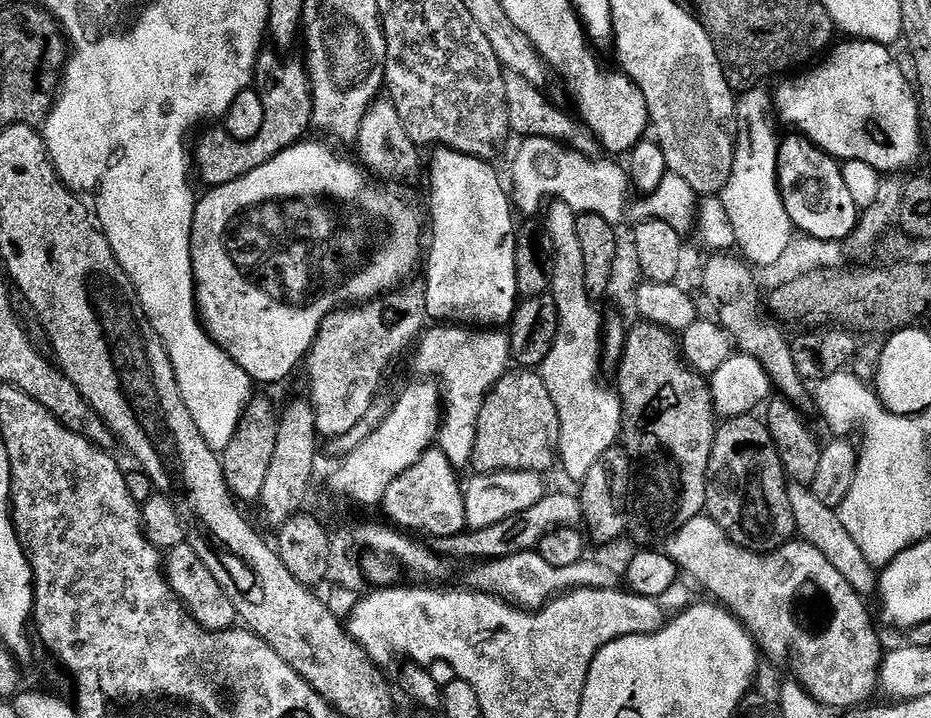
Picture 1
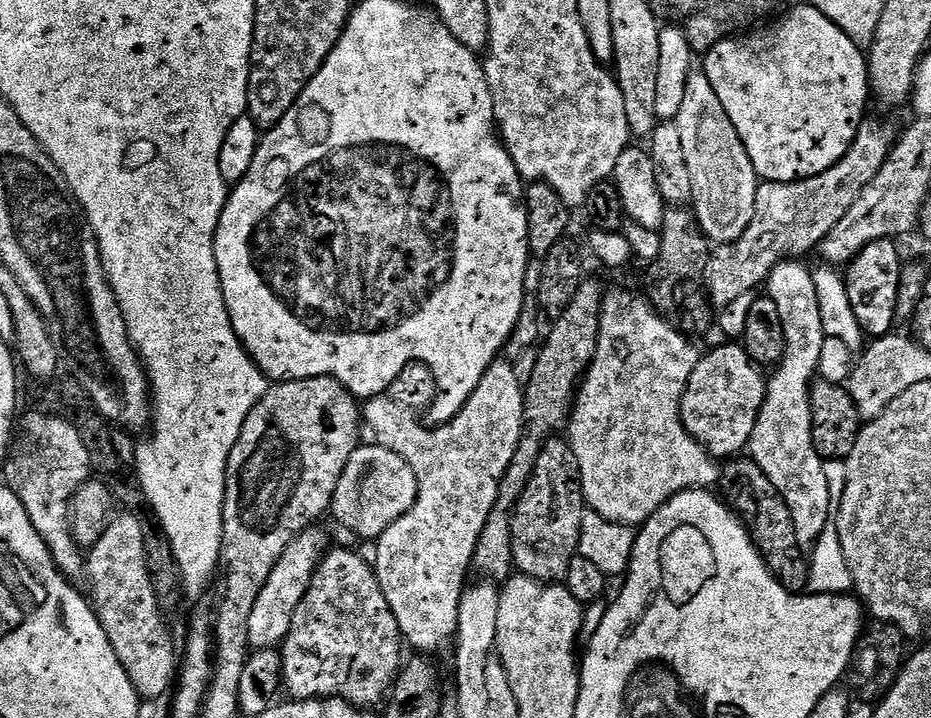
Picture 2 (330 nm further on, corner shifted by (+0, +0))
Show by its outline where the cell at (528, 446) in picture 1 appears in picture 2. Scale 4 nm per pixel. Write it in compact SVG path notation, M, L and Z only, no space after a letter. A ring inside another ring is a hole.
M553 438L548 440L534 462L530 480L522 490L522 496L516 503L512 513L512 562L515 571L531 580L541 582L560 582L565 579L568 563L577 555L577 540L582 526L582 518L586 511L584 492L580 488L580 471L578 458L574 458L574 450L567 439Z

